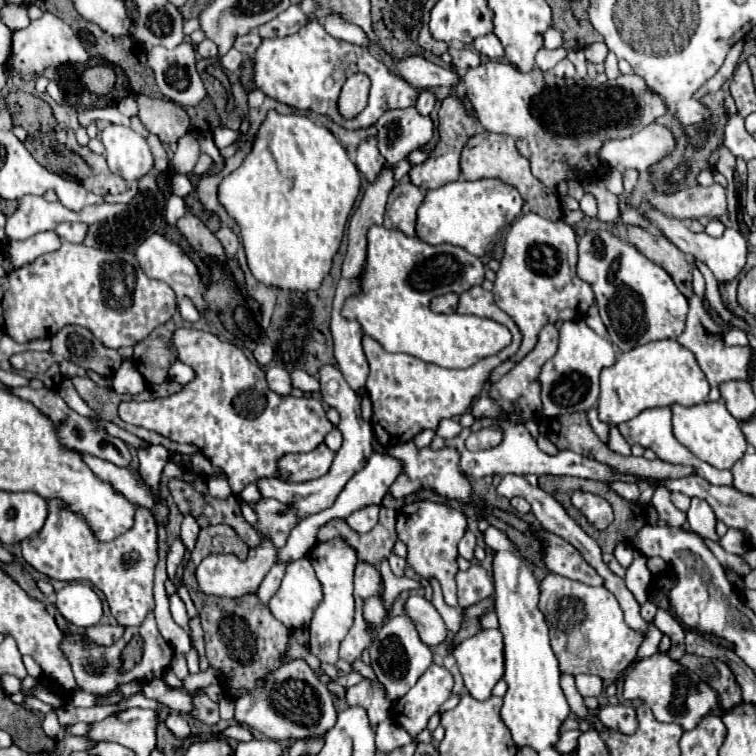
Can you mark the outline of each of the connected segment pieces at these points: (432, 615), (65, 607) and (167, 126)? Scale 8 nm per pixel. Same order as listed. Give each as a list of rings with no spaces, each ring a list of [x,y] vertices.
[[[409,596],[405,602],[405,614],[411,618],[419,638],[427,646],[437,646],[447,640],[447,626],[443,618],[423,596]]]
[[[71,582],[61,588],[57,592],[55,606],[63,614],[63,618],[75,624],[77,628],[95,626],[103,616],[103,604],[99,596],[89,584],[83,582]]]
[[[143,94],[137,96],[137,104],[139,120],[163,144],[175,144],[183,134],[187,134],[189,116],[179,104],[165,98],[151,98]]]

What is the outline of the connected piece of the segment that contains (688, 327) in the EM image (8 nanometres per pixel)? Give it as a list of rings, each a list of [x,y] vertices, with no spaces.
[[[699,296],[689,298],[689,314],[685,322],[685,330],[679,338],[675,338],[681,346],[685,346],[689,352],[693,352],[699,368],[705,372],[711,386],[719,386],[727,380],[747,380],[747,366],[749,366],[749,348],[731,348],[723,344],[725,330],[715,324],[711,314],[705,310]]]

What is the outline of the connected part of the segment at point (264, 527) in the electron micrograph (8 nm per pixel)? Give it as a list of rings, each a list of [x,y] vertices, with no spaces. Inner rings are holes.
[[[261,498],[255,504],[255,516],[257,516],[255,530],[259,532],[261,538],[271,538],[275,548],[283,548],[289,532],[299,522],[293,508],[271,498]]]

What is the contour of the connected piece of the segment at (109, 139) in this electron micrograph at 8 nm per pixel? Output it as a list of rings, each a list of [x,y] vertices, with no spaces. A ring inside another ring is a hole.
[[[109,124],[101,130],[109,170],[127,182],[143,178],[153,168],[153,156],[147,140],[129,126]]]

